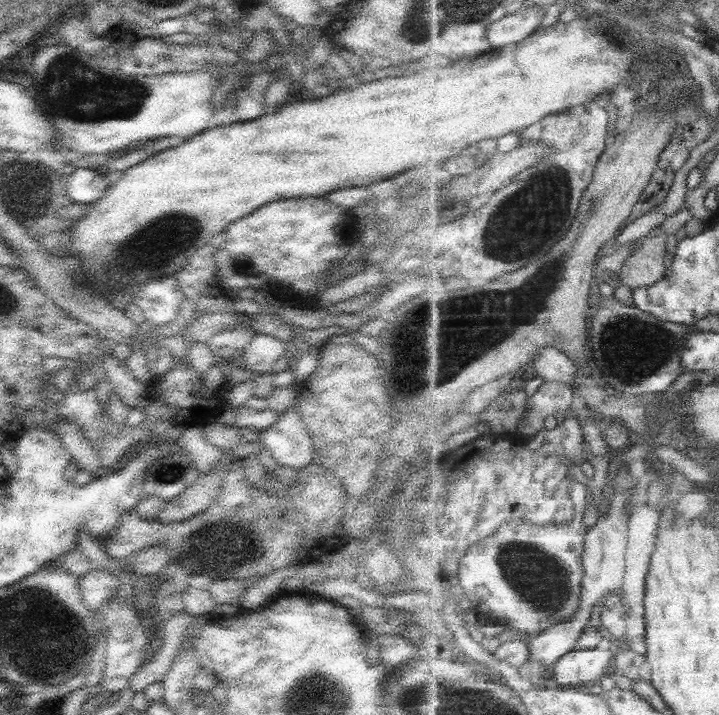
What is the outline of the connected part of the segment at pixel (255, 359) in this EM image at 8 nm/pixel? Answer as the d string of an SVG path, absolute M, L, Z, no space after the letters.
M258 334L254 335L254 338L248 347L244 349L246 360L246 368L252 370L255 376L271 373L274 364L282 358L282 356L288 355L288 345L283 340L280 340L272 335Z

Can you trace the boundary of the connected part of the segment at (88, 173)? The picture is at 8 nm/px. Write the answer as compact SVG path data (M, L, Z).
M78 168L67 182L68 196L80 204L94 204L109 188L108 179L90 168Z

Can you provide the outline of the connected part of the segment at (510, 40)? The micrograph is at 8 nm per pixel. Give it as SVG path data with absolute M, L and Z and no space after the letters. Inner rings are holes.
M526 6L518 14L506 16L505 19L494 22L489 27L487 36L491 51L525 42L537 34L541 28L542 15L545 10L541 7Z

